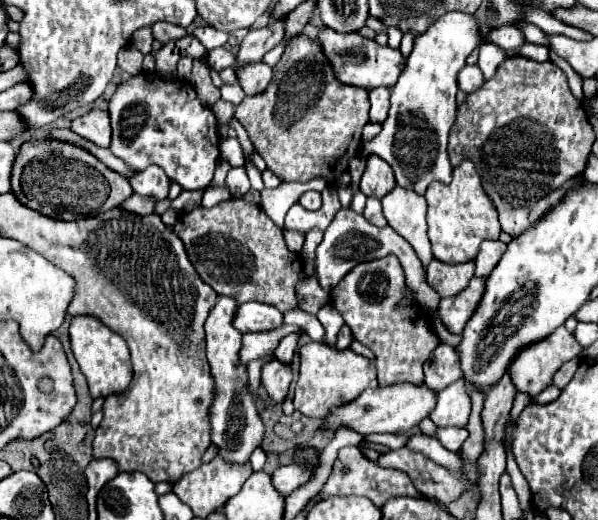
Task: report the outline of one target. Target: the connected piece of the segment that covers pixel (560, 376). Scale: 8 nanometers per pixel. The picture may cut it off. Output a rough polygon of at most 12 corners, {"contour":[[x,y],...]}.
{"contour":[[571,359],[553,375],[559,389],[575,375],[579,359]]}

